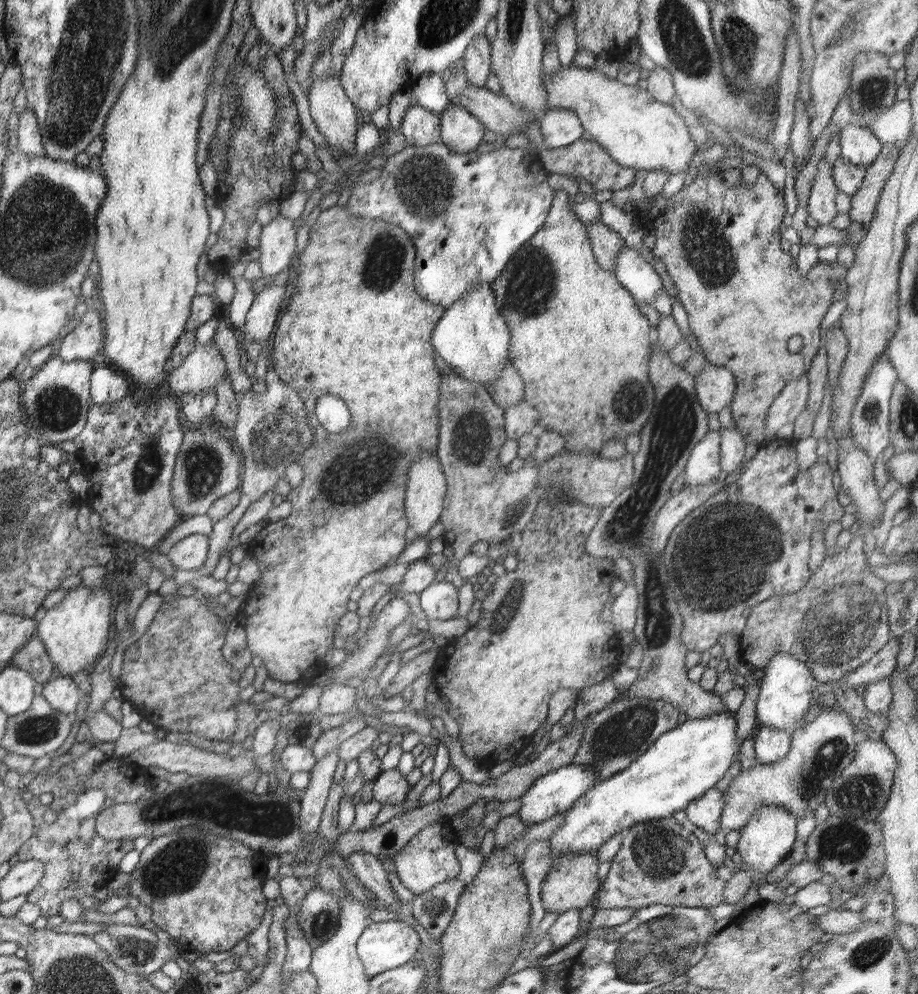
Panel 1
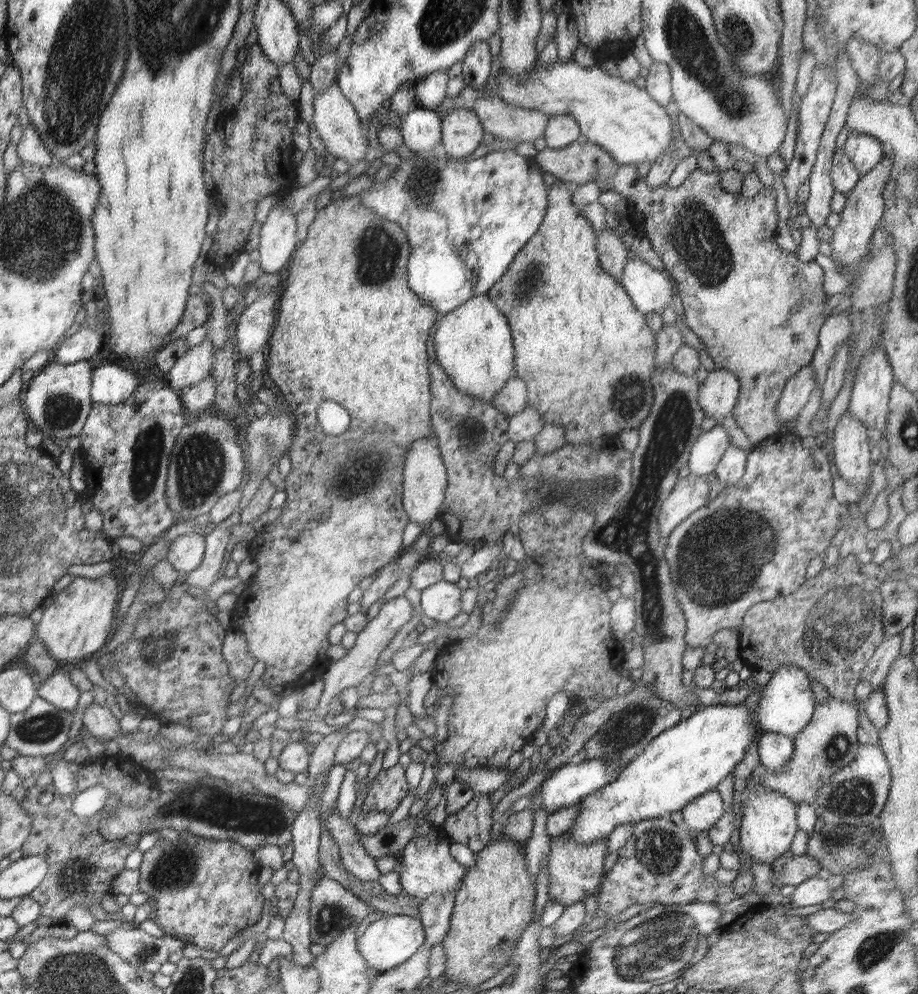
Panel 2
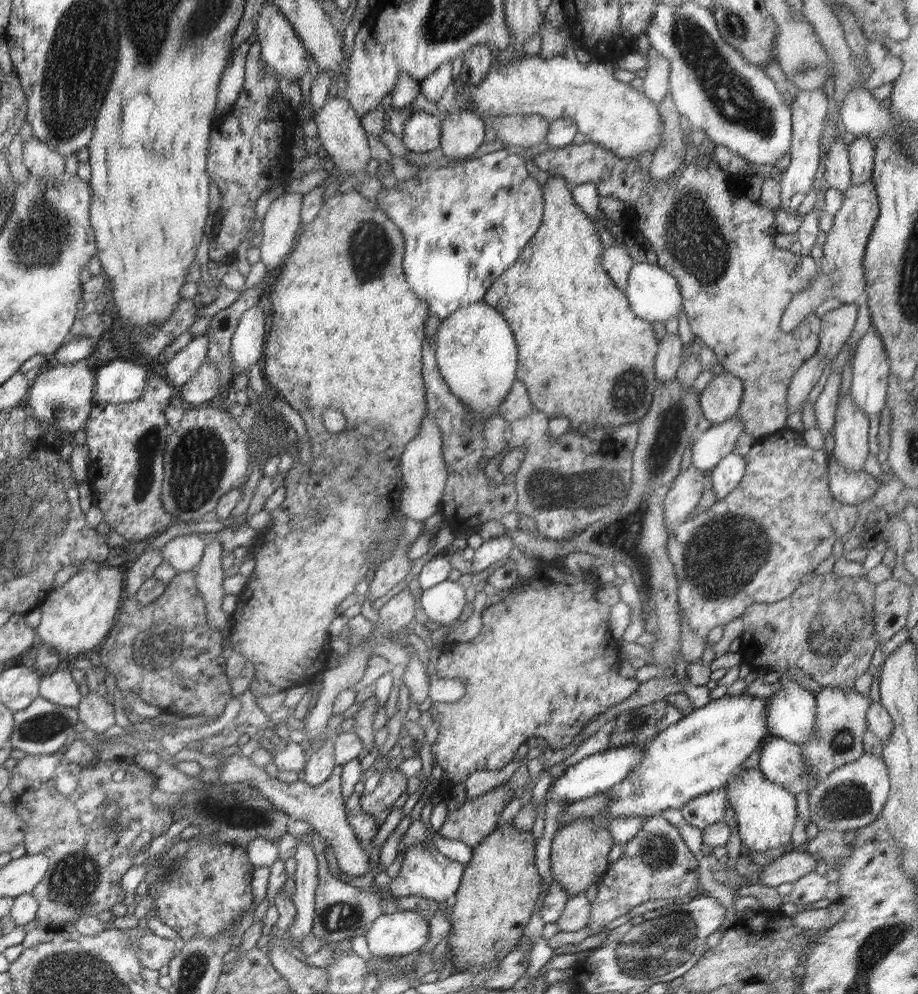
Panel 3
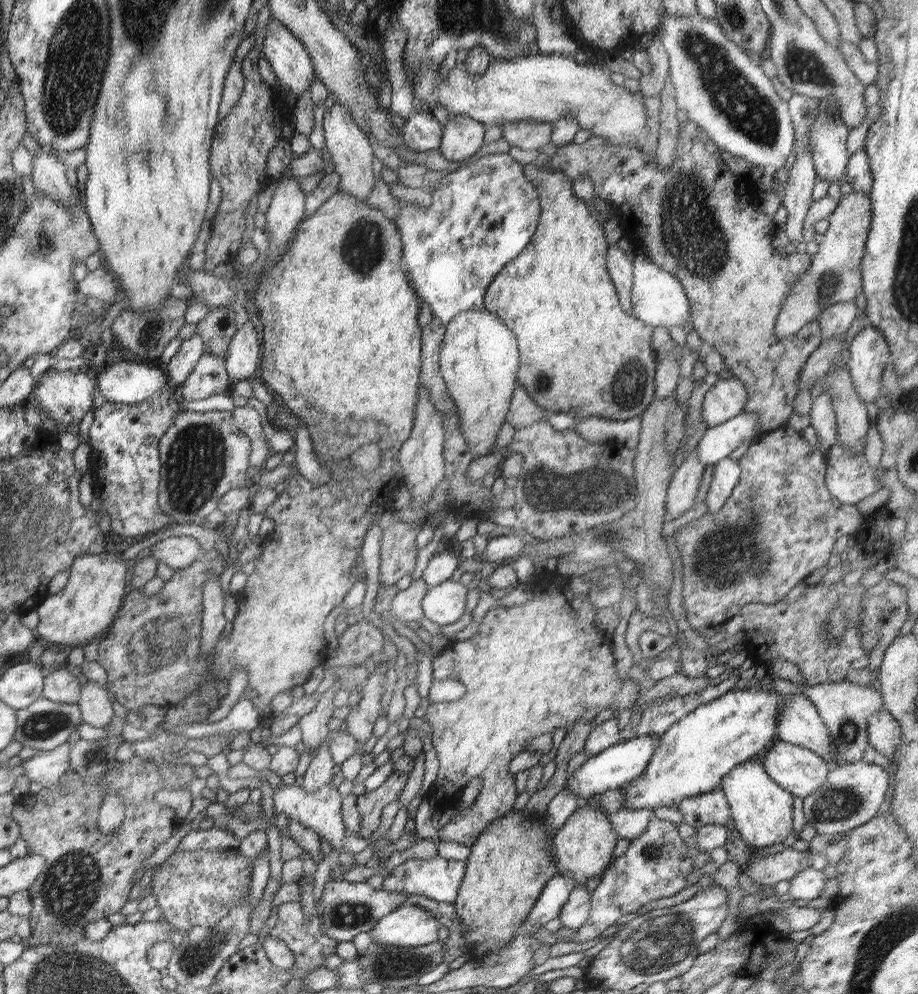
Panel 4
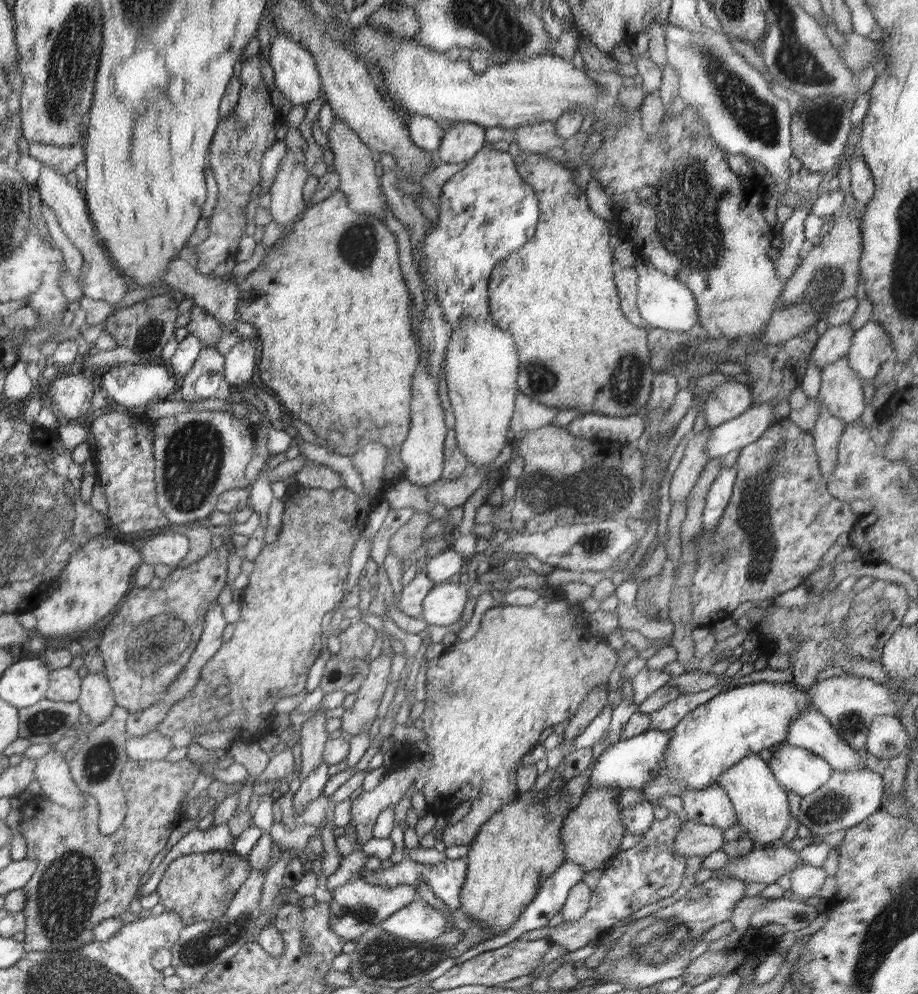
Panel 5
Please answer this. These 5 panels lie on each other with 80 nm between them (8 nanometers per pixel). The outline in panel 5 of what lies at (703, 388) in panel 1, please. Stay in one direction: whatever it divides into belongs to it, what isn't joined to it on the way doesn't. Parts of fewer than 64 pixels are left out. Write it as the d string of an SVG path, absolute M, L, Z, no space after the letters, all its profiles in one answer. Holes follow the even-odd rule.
M732 379L711 389L703 409L707 424L719 427L744 414L752 404L751 388Z

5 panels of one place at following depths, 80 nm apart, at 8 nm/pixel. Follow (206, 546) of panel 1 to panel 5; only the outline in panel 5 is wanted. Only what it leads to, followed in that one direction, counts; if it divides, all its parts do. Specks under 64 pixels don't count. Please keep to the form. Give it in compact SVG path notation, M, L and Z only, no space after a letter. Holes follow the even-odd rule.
M172 528L165 534L152 536L144 542L140 548L140 554L144 556L144 564L156 567L164 564L170 567L178 567L188 555L190 542L182 531Z

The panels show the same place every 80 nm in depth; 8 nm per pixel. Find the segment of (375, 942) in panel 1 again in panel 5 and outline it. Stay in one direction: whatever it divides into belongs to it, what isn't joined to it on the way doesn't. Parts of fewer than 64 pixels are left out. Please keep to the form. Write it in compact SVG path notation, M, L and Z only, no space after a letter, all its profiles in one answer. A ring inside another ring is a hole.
M417 897L408 906L383 920L380 925L385 931L406 941L426 942L440 936L446 928L446 923L442 911Z

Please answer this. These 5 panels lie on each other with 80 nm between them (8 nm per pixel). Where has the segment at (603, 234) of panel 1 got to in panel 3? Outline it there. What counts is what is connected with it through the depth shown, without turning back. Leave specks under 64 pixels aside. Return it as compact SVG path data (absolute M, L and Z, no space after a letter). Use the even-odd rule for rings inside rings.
M616 241L612 246L604 249L602 257L603 269L608 273L614 285L625 293L628 287L628 277L634 262L628 254L626 246L621 241Z

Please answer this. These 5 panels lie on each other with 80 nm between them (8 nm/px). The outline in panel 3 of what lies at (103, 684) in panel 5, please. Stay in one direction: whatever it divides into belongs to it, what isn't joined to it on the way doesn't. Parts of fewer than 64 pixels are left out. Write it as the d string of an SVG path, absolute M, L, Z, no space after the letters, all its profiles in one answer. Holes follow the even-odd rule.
M90 691L86 696L81 697L77 709L80 713L82 728L102 734L112 729L115 724L113 704L108 703L102 695Z

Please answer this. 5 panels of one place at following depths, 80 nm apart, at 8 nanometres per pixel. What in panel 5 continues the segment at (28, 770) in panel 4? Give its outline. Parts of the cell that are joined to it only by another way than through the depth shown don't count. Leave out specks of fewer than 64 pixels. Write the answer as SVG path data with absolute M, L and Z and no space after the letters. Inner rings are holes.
M54 749L44 758L36 759L34 774L35 780L41 783L41 792L52 802L67 810L87 803L84 792L72 779L64 753L56 753Z

